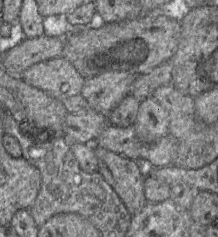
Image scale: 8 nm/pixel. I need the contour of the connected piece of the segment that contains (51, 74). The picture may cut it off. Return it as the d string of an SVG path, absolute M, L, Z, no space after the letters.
M60 56L30 66L20 78L60 101L79 95L85 83L73 65Z

